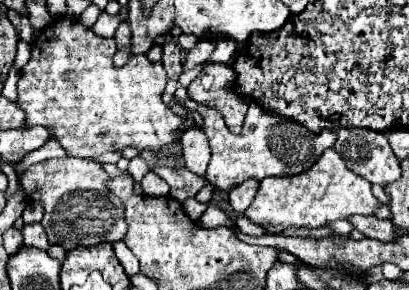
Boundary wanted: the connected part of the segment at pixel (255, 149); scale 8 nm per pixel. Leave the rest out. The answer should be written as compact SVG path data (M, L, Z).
M185 100L181 104L187 110L201 112L201 116L205 120L205 126L201 130L207 134L209 144L211 144L211 152L213 152L205 178L219 190L231 190L231 188L235 188L241 182L251 180L251 178L263 180L267 176L301 174L305 170L309 170L311 164L317 162L327 148L333 148L333 144L335 144L335 134L331 130L325 130L321 134L313 134L305 126L301 126L293 120L265 112L255 102L249 104L249 112L247 112L241 134L233 134L225 126L225 120L217 112L213 112L211 108L201 106L193 100Z

